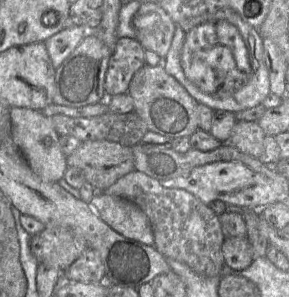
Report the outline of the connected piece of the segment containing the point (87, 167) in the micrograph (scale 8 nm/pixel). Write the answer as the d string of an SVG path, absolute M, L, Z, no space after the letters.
M98 140L84 141L69 156L68 167L80 169L97 191L105 191L118 179L135 170L131 147Z

